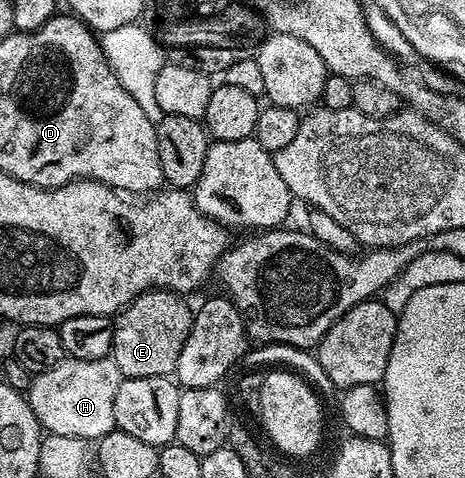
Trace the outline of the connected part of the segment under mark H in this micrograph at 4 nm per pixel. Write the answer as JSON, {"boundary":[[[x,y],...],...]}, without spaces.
{"boundary":[[[113,358],[105,360],[64,359],[52,370],[37,373],[30,381],[28,399],[39,424],[51,436],[71,436],[87,442],[97,442],[101,436],[115,431],[114,411],[116,410],[116,390],[120,390],[124,377]]]}

